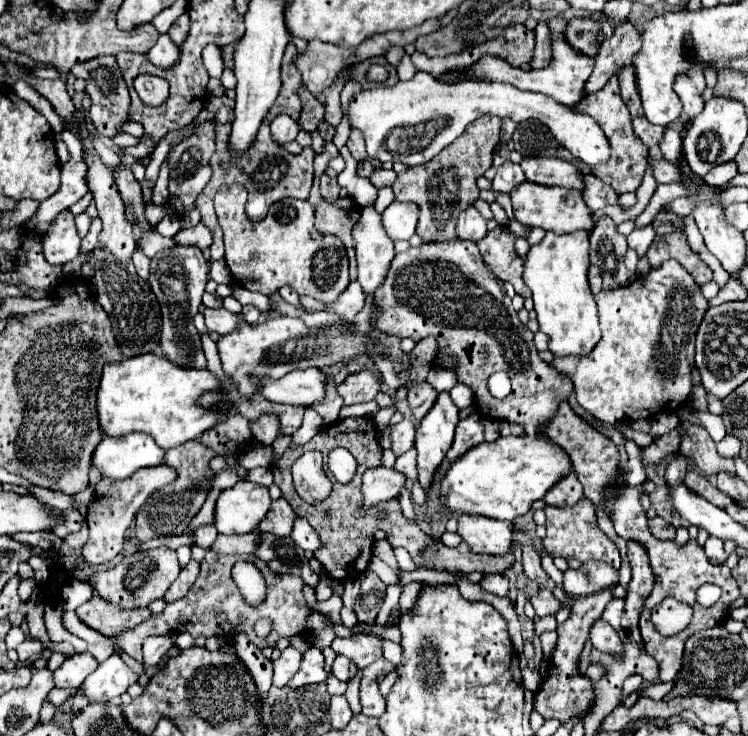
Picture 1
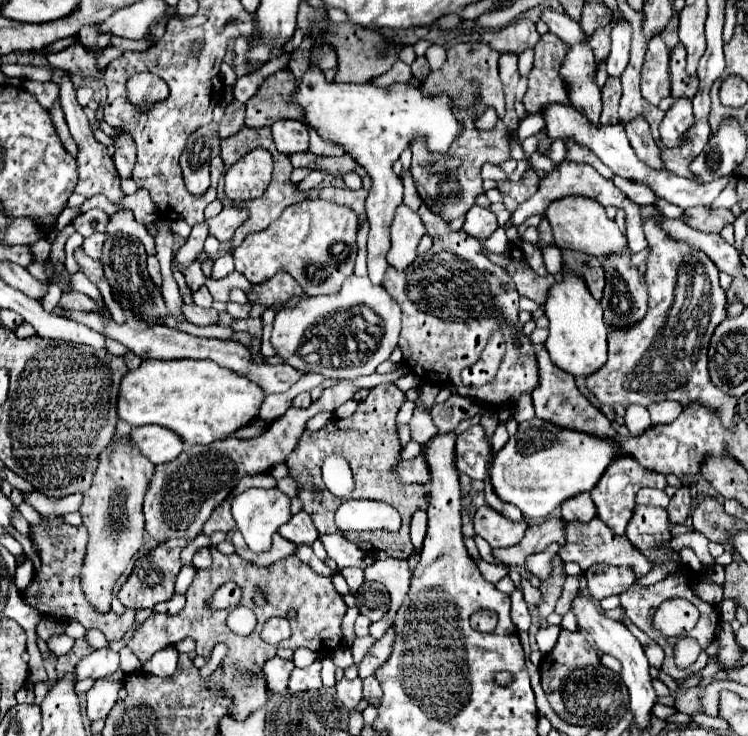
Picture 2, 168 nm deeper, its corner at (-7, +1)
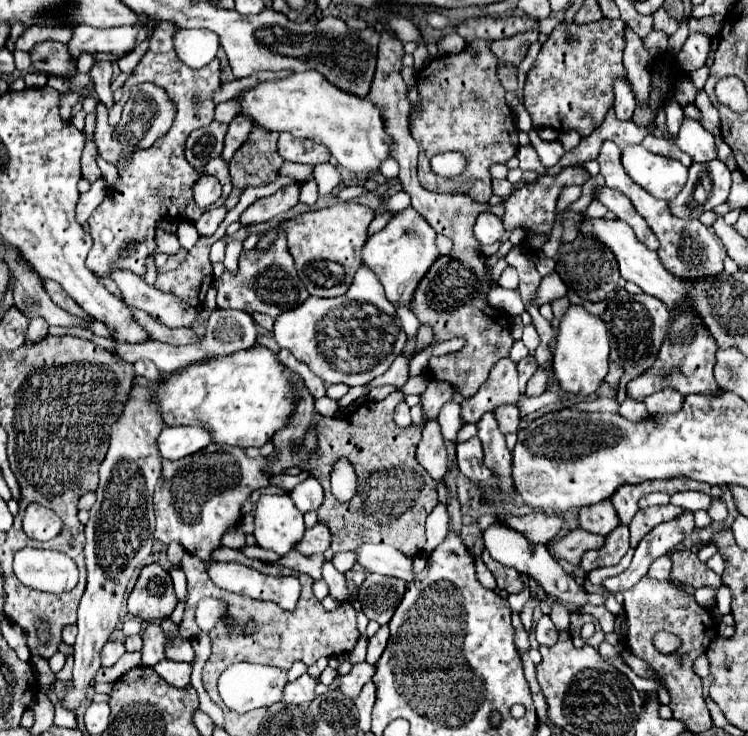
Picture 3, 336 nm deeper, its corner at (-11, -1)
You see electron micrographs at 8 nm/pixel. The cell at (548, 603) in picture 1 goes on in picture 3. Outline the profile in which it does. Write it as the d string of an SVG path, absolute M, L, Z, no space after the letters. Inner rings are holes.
M483 549L481 559L485 561L487 569L495 575L497 579L497 587L507 591L507 593L517 593L523 589L523 581L519 579L519 573L513 567L503 567L501 563L495 563L495 559L491 559L491 555Z

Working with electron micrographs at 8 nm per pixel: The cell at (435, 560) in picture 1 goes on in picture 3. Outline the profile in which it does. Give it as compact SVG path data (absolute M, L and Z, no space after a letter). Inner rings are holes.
M575 529L567 537L553 541L553 545L549 545L549 551L557 557L567 559L573 565L579 565L581 559L583 559L583 551L601 549L603 545L605 545L605 537L593 535L585 529Z

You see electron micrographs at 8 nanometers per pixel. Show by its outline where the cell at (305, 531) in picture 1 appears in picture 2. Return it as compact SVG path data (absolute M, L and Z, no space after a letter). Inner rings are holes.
M341 533L319 535L317 539L323 543L327 555L339 565L339 569L343 569L343 567L361 567L363 569L375 561L375 555L371 555L371 553L365 555L363 551L359 551L359 547L355 543L347 541Z

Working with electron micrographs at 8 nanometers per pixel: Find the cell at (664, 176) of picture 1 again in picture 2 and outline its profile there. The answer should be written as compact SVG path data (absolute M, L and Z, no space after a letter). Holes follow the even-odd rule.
M637 117L633 121L629 121L625 125L625 131L627 131L627 139L633 147L633 151L637 153L637 157L651 169L655 171L661 171L665 169L663 165L663 159L661 159L661 151L657 147L657 143L653 141L651 133L649 133L649 125L643 117Z

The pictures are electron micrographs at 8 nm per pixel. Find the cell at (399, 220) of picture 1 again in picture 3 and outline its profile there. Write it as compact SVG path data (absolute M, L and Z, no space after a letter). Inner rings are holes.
M409 207L397 213L397 217L385 229L381 229L379 233L367 239L361 253L363 257L361 263L379 277L385 289L385 295L393 305L411 309L411 301L413 301L417 285L427 275L431 265L439 259L435 235L437 235L435 229L413 207Z

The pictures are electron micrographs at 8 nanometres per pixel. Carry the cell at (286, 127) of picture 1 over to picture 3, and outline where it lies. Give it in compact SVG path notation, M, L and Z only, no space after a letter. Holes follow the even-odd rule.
M281 133L279 137L279 155L285 161L293 163L305 163L305 165L319 165L327 163L331 159L331 153L325 145L319 145L311 139L299 139L291 133Z

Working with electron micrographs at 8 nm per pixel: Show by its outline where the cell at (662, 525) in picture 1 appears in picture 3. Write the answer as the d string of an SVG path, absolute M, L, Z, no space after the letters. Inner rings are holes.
M661 505L661 507L647 507L647 509L639 509L635 513L635 517L629 523L629 531L631 531L631 547L635 549L639 545L639 541L659 523L671 521L675 517L679 517L683 513L681 507L675 505Z

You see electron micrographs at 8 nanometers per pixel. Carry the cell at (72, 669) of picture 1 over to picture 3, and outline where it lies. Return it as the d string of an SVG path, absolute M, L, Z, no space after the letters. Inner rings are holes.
M109 639L109 641L103 645L103 649L101 649L101 663L103 663L105 667L111 667L111 665L115 665L115 663L121 659L123 653L125 653L123 641L119 641L119 639Z

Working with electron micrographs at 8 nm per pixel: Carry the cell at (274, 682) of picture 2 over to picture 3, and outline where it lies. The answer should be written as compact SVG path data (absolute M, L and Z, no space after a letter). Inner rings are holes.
M235 663L221 673L219 695L223 703L237 713L247 713L259 707L269 707L283 697L283 687L287 685L287 671L279 671L277 667L255 665L255 663Z

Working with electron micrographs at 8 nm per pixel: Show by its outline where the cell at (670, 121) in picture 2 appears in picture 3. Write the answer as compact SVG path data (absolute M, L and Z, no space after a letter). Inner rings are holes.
M687 117L683 119L683 125L679 129L677 145L687 155L691 155L691 159L695 163L707 163L707 161L713 161L717 157L715 137L709 131L705 131L699 121L693 121Z

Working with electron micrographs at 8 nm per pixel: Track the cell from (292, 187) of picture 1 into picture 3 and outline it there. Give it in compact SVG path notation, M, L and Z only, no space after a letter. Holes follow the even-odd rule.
M253 129L249 139L231 159L231 181L235 187L251 187L251 185L267 185L279 173L283 163L277 153L279 133Z

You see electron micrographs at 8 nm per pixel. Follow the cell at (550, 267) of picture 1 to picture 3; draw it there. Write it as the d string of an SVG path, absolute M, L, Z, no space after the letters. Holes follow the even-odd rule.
M571 305L563 315L563 321L557 331L557 351L553 361L555 379L563 393L571 395L593 395L607 375L609 365L609 337L605 331L605 323L587 313L581 305Z

